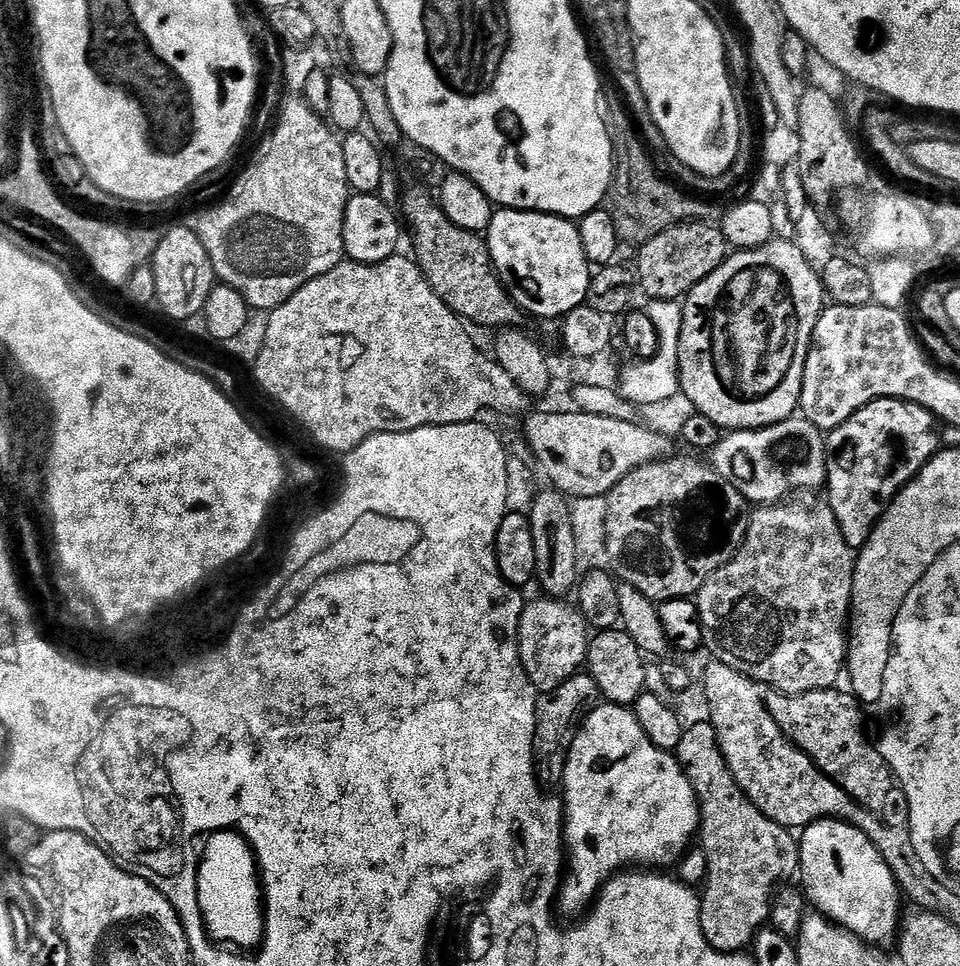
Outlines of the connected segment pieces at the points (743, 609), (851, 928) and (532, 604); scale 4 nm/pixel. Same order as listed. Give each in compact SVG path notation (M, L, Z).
M781 502L760 506L755 509L757 512L749 520L747 517L746 531L743 533L738 551L725 563L724 567L708 577L695 597L694 603L699 613L698 632L702 637L703 647L708 647L708 652L712 655L709 657L713 661L730 666L744 676L748 676L749 679L764 684L773 692L784 693L787 696L801 696L803 692L823 692L831 689L835 685L832 683L840 676L840 667L844 664L844 652L846 656L846 625L849 623L852 607L854 552L844 540L831 510L811 512L808 508L791 508L790 504Z
M818 820L799 833L798 843L800 845L798 884L807 903L825 919L832 921L837 928L844 929L869 946L888 944L891 940L893 943L897 939L902 918L902 911L900 912L902 893L888 864L872 847L870 838L862 830L843 824L840 820Z
M543 598L525 603L520 613L520 627L516 629L516 643L520 645L520 661L535 686L543 694L562 686L571 676L585 667L590 643L590 628L575 607L560 598Z

